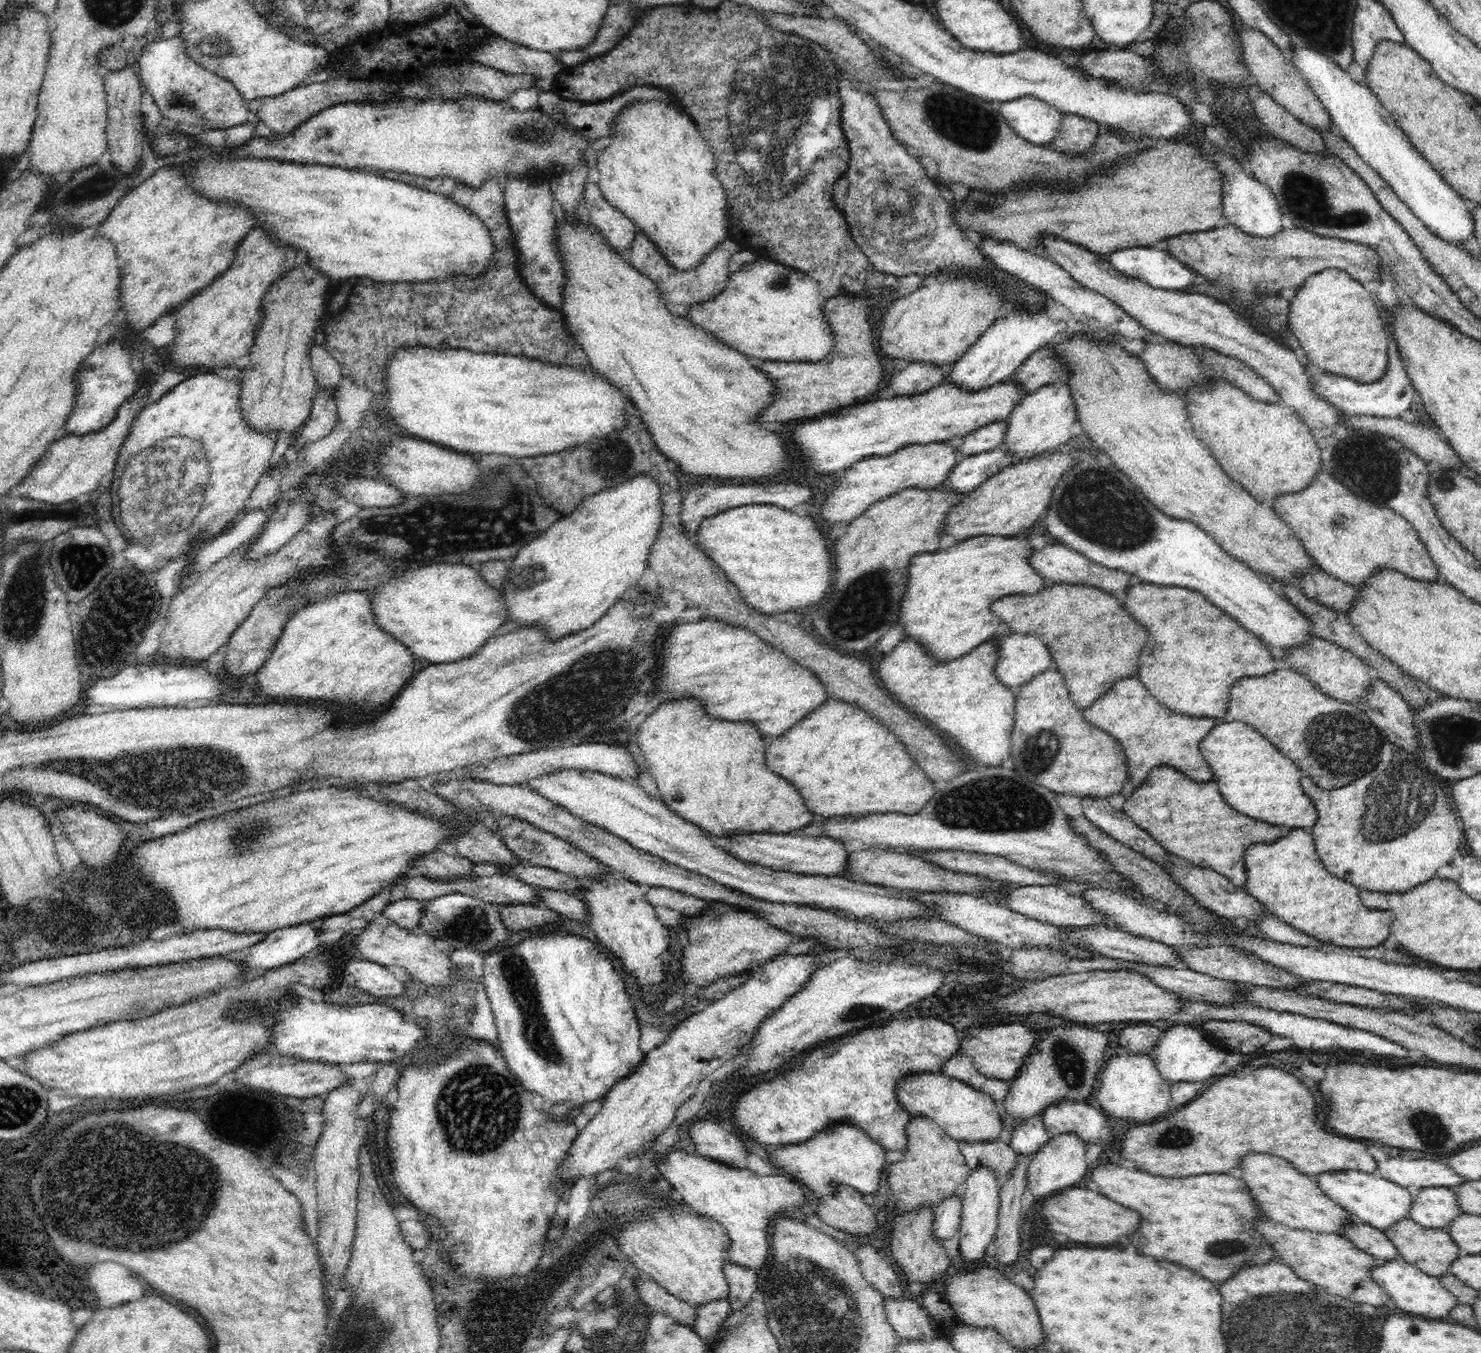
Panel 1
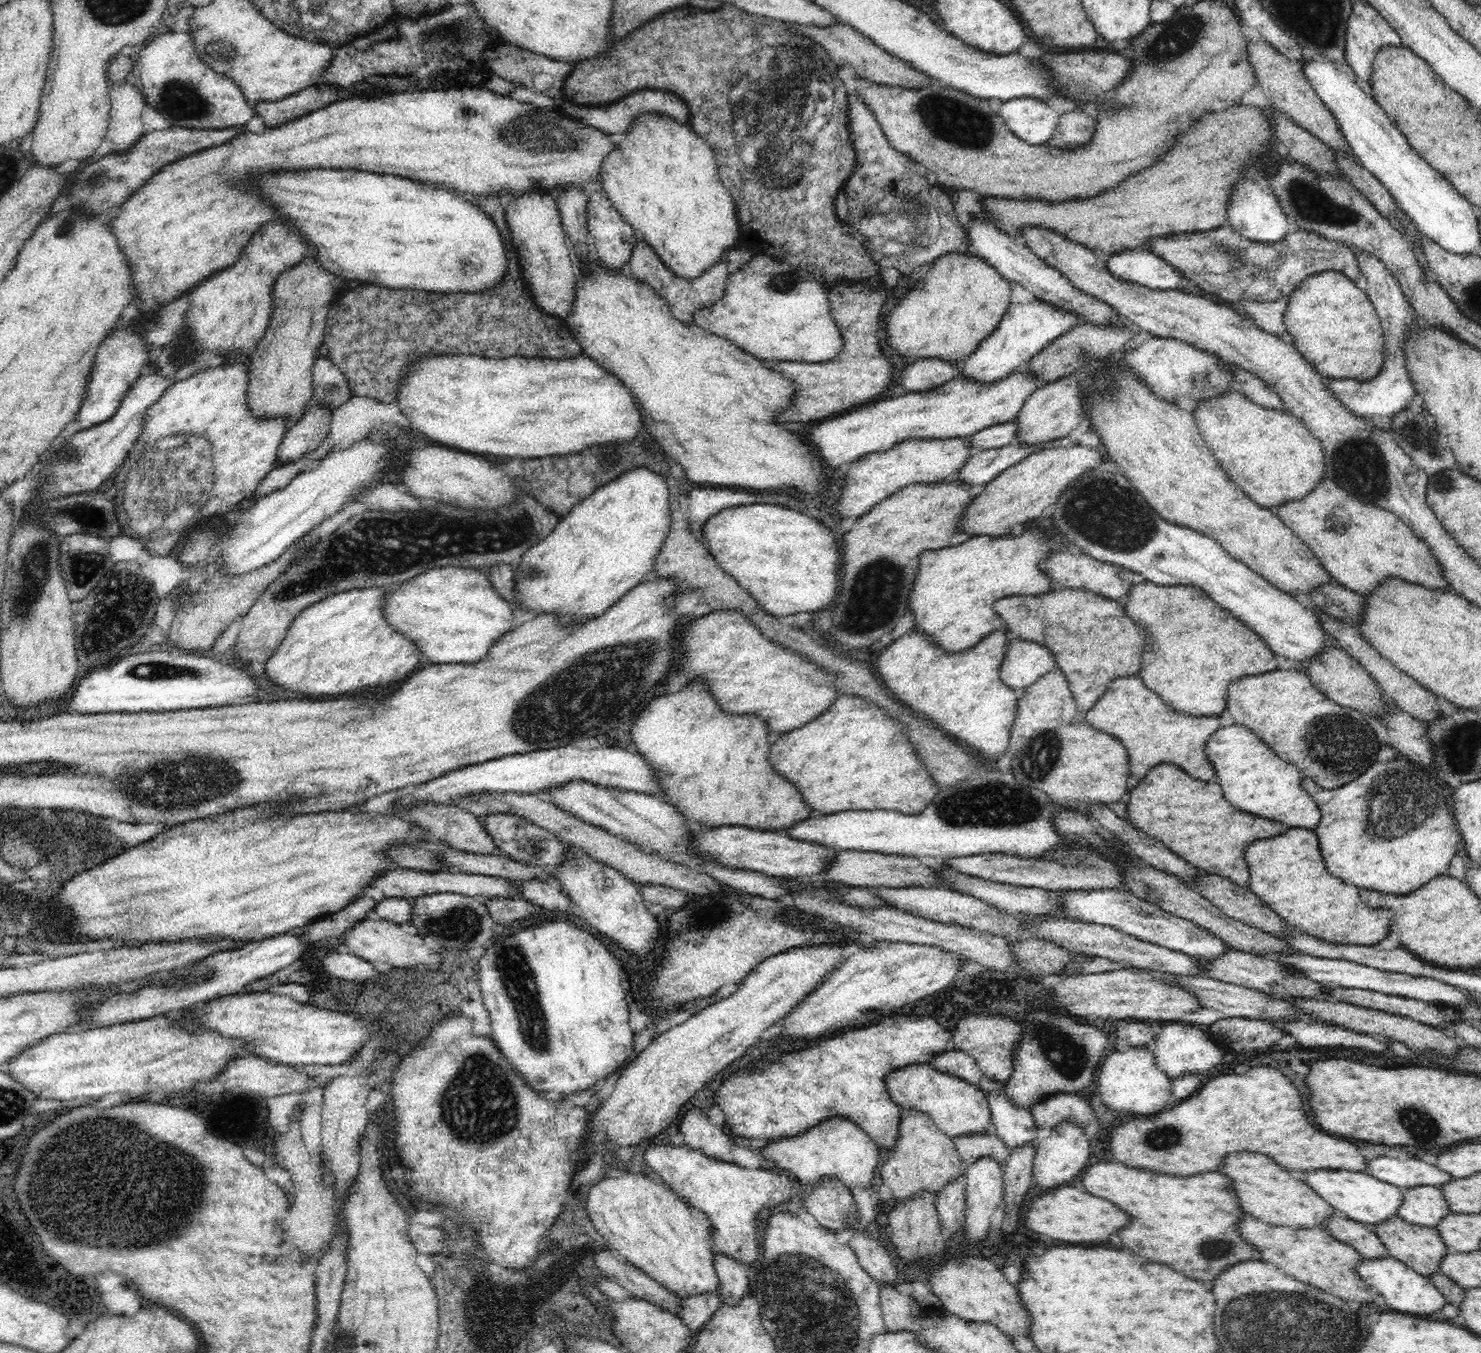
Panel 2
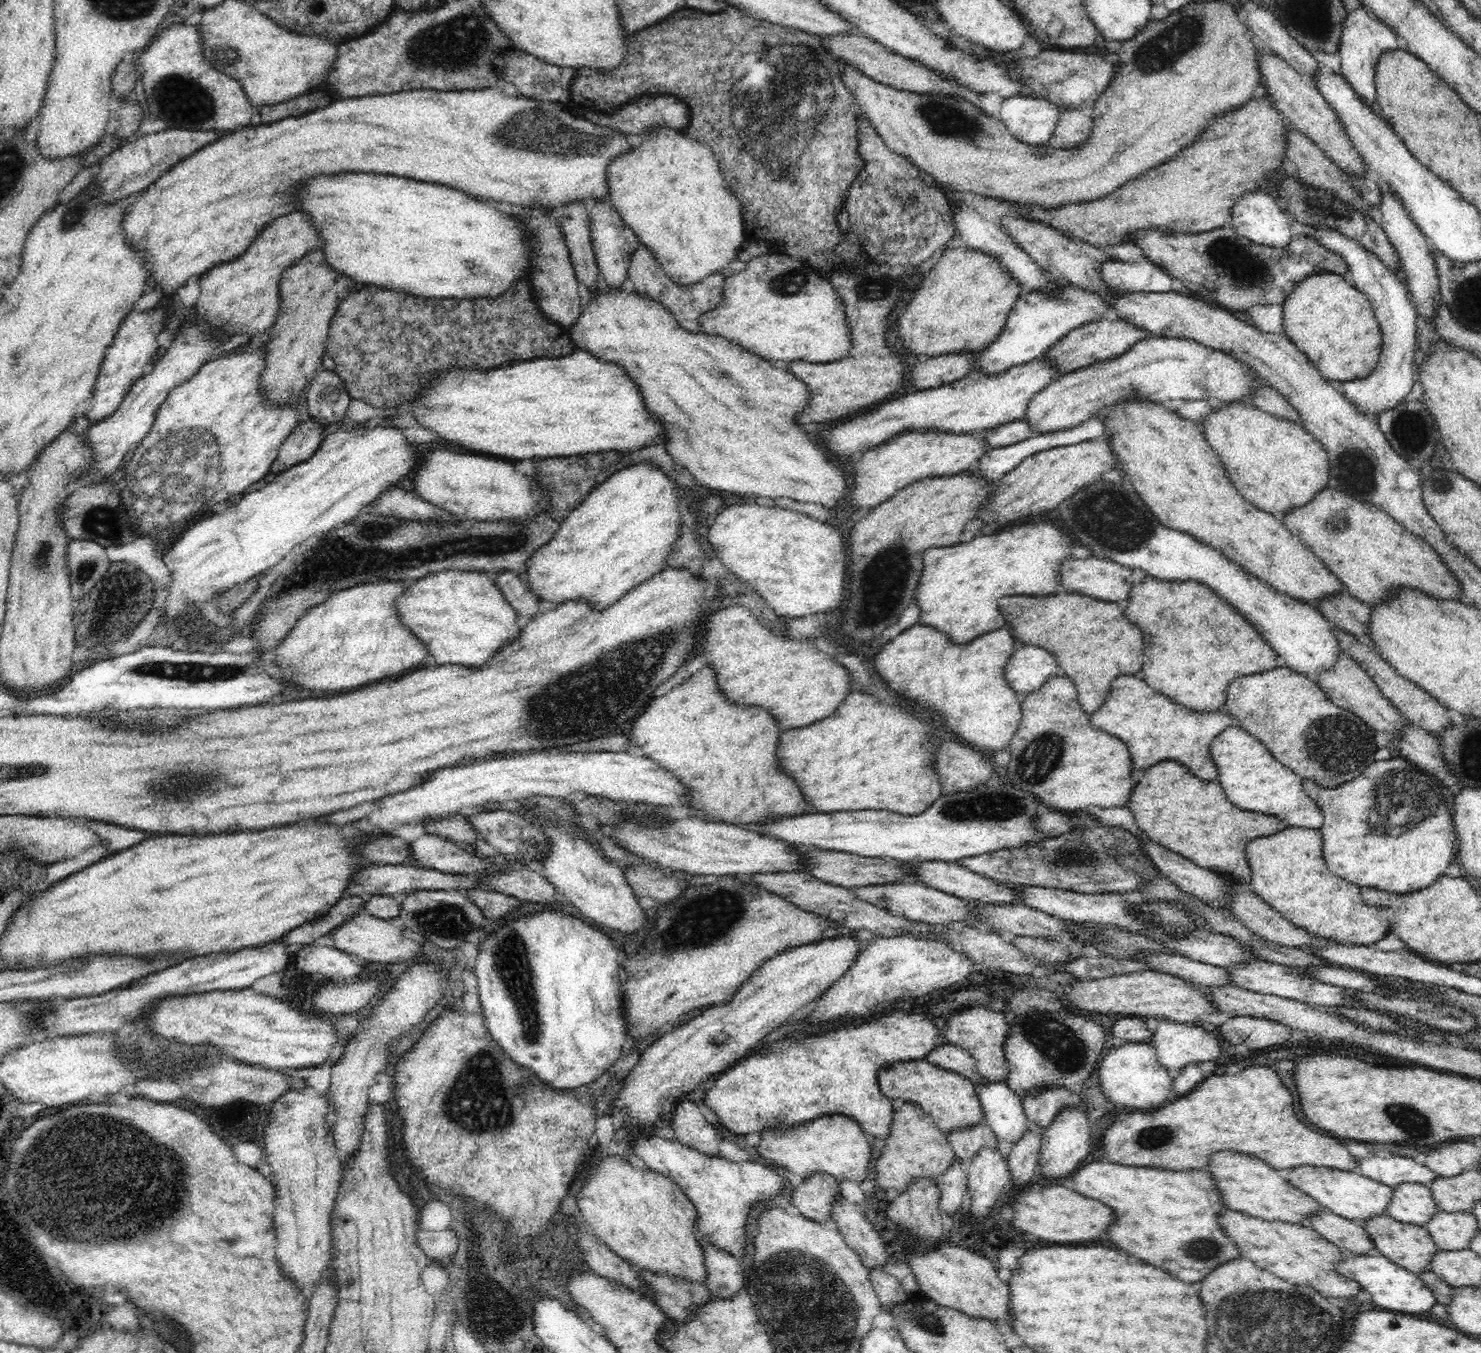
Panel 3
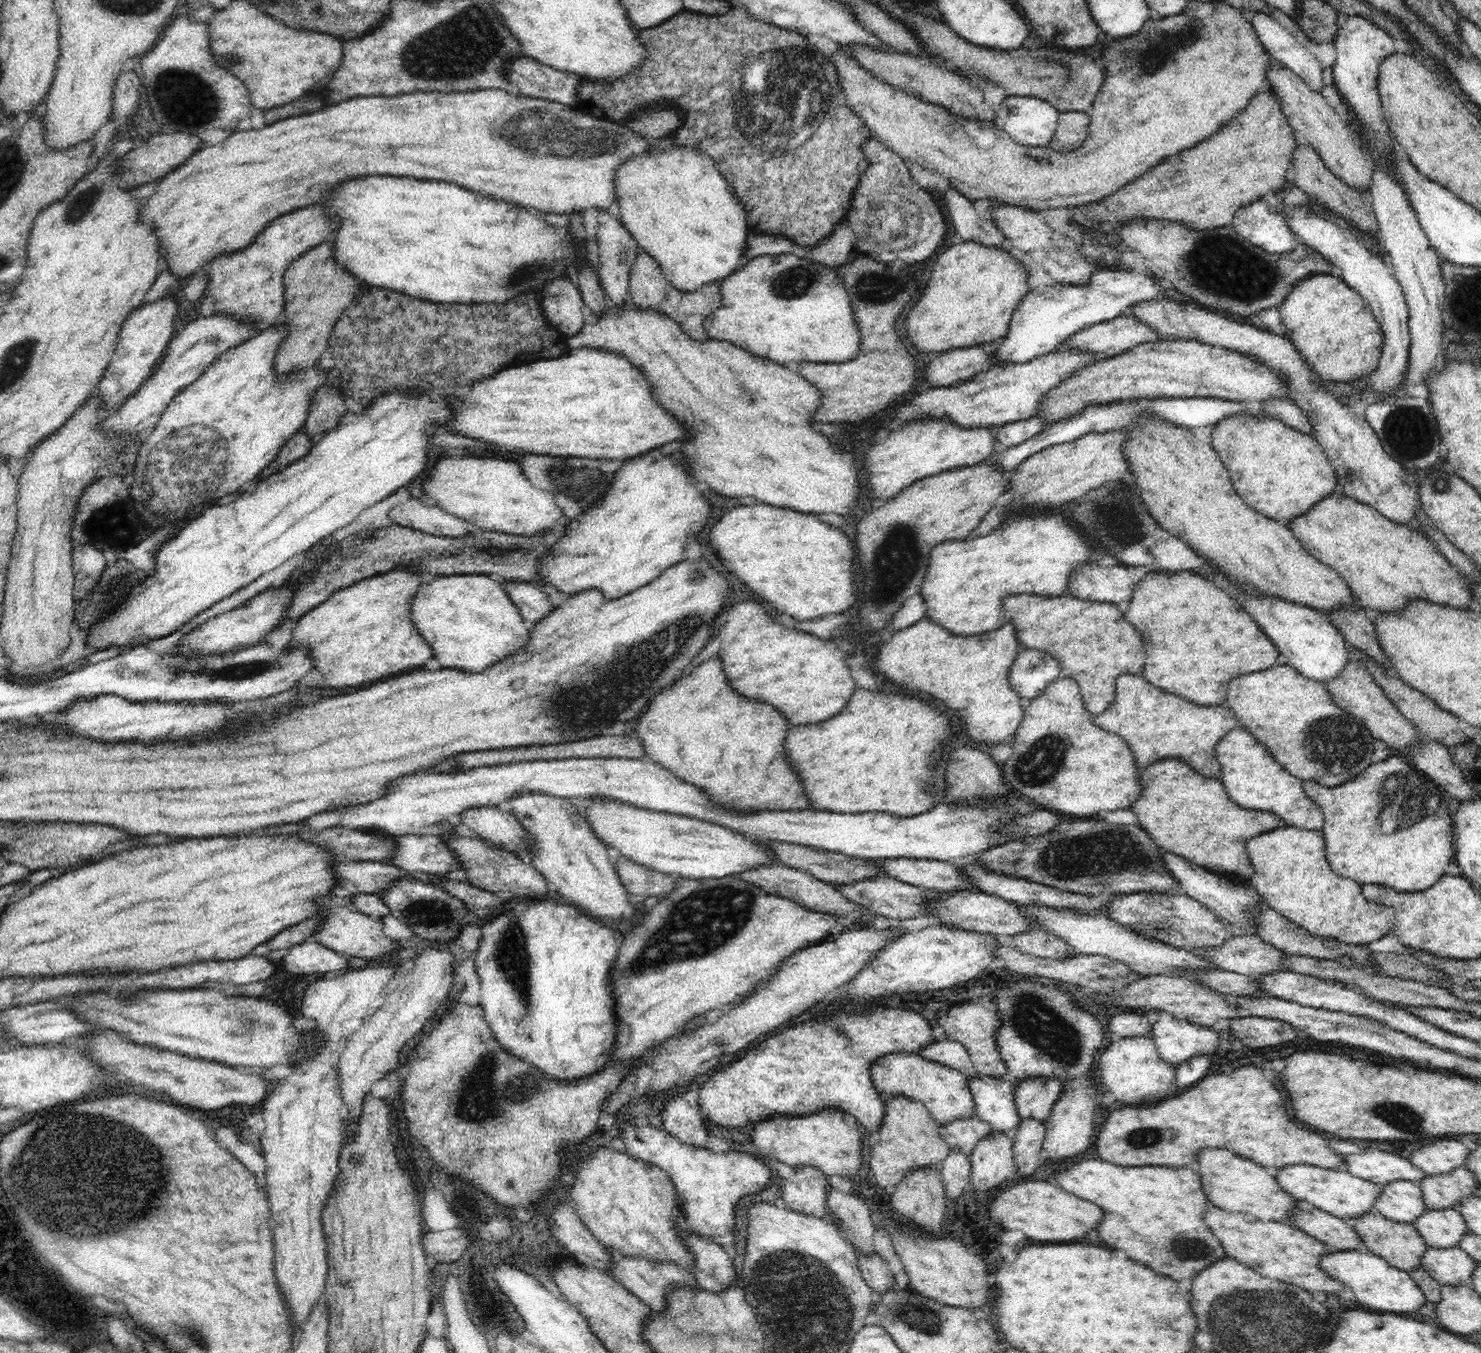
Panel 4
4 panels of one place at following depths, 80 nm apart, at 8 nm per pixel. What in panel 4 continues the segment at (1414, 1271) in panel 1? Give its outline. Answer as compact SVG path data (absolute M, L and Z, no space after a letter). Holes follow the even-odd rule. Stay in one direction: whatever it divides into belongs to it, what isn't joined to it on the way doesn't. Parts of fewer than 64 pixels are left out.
M1347 1250L1328 1253L1319 1260L1323 1270L1334 1280L1354 1292L1354 1300L1374 1312L1412 1312L1424 1306L1424 1294L1405 1270L1390 1266L1383 1258L1367 1250Z

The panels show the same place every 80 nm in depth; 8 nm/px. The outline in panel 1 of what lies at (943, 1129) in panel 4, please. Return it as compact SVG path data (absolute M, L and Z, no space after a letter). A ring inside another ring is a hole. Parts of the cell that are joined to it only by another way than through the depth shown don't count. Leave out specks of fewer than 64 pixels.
M1005 1138L996 1142L959 1142L959 1146L971 1169L980 1165L990 1167L1001 1184L1009 1177L1017 1157Z

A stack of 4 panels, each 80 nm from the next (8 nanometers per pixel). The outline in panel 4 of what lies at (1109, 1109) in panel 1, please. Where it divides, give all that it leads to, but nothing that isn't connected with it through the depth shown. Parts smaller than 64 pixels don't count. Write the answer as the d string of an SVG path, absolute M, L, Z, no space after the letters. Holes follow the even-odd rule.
M1150 1034L1121 1039L1110 1038L1110 1040L1108 1040L1108 1046L1104 1046L1100 1050L1100 1053L1100 1070L1102 1071L1101 1082L1104 1089L1114 1093L1116 1101L1135 1107L1152 1106L1162 1102L1162 1100L1168 1098L1168 1096L1176 1096L1178 1090L1176 1090L1174 1082L1176 1082L1180 1088L1194 1086L1200 1078L1213 1073L1216 1067L1211 1063L1210 1057L1204 1054L1192 1055L1190 1058L1186 1059L1186 1062L1182 1062L1178 1067L1171 1066L1168 1062L1164 1062L1162 1058L1160 1058L1155 1042L1152 1040L1152 1037L1150 1037Z

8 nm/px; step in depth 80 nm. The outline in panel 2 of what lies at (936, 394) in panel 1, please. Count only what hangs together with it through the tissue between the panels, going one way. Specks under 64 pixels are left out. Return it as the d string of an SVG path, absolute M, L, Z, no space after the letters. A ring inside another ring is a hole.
M1026 367L1001 379L992 384L981 384L960 376L932 390L905 393L898 398L868 404L818 424L810 432L810 442L828 466L845 468L864 455L890 450L904 439L926 442L928 439L968 438L988 426L1014 421L1024 401L1042 386L1036 373Z

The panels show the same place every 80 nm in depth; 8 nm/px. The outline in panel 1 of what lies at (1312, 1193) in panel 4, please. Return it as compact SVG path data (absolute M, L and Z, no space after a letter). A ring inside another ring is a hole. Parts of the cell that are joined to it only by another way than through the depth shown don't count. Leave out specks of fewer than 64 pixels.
M1345 1170L1322 1173L1314 1176L1323 1193L1336 1205L1344 1207L1344 1211L1358 1222L1369 1224L1385 1231L1396 1222L1408 1219L1409 1209L1412 1208L1413 1191L1398 1186L1395 1182L1376 1174L1366 1174L1357 1170Z

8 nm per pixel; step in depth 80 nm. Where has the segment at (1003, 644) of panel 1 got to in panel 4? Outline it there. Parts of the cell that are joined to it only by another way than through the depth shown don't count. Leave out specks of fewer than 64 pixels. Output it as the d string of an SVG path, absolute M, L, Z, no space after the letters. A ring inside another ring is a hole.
M1022 648L1008 672L1008 680L1018 693L1023 706L1040 696L1046 690L1046 686L1058 678L1060 662L1040 650Z

